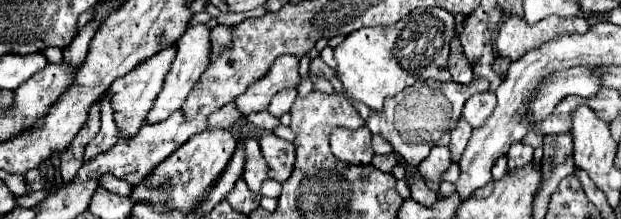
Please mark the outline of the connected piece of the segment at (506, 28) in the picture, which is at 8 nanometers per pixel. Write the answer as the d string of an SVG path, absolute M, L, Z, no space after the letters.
M549 16L547 20L541 20L535 26L529 26L521 18L507 18L501 24L495 46L499 56L517 60L519 56L523 56L523 52L529 52L531 48L537 48L539 44L545 44L547 40L559 34L565 32L585 34L587 30L589 30L589 22L583 16L573 16L573 18Z

